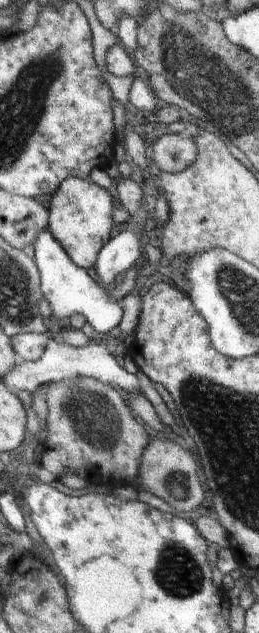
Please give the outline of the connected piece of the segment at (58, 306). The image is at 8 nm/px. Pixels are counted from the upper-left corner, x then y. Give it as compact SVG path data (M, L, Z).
M42 229L38 232L33 246L35 248L33 258L41 278L41 291L50 303L52 318L58 320L68 318L72 314L83 314L94 332L98 334L108 334L112 328L119 326L123 313L120 301L115 303L109 299L107 288L96 283L85 268L78 266L70 258L59 240L52 236L50 229Z

